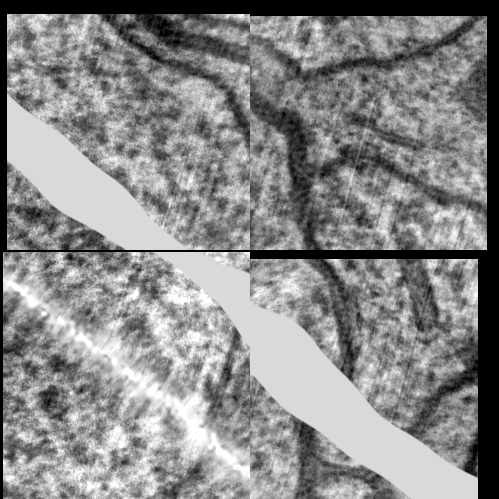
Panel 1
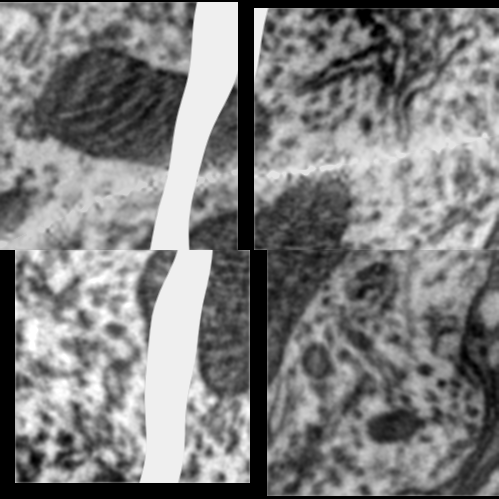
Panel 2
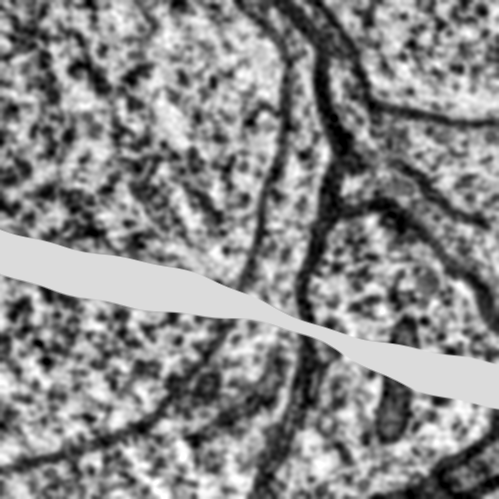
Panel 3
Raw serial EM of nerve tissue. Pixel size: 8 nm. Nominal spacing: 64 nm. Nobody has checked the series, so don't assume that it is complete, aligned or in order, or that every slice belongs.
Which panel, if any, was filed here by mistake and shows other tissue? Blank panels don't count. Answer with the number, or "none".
2

